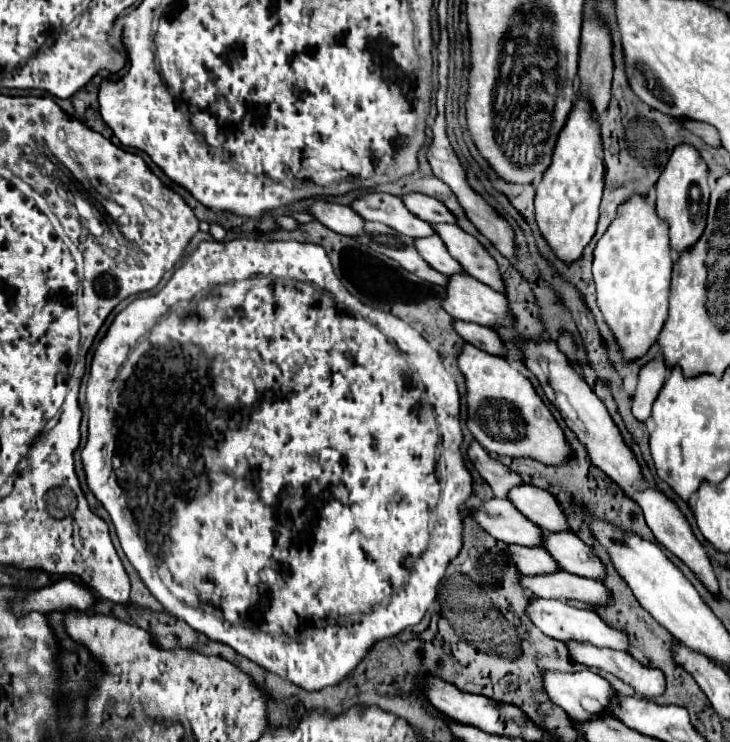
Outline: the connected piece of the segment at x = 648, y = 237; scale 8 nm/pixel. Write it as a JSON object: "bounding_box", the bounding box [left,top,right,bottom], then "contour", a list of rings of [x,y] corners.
{"bounding_box":[593,189,671,361],"contour":[[[653,189],[647,195],[633,193],[617,207],[617,217],[597,241],[593,253],[597,303],[629,361],[641,357],[661,333],[667,319],[671,267],[669,229],[655,211]]]}

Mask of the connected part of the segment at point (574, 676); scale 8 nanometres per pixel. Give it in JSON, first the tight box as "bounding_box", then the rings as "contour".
{"bounding_box":[543,671,619,721],"contour":[[[547,671],[543,683],[549,699],[563,707],[569,717],[575,717],[575,721],[589,721],[591,717],[599,717],[599,713],[607,713],[607,701],[619,697],[609,681],[591,671]]]}

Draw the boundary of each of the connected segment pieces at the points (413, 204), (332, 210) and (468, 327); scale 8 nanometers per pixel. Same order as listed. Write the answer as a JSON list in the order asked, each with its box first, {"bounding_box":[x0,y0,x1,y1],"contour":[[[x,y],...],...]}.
[{"bounding_box":[401,193,457,225],"contour":[[[409,193],[401,199],[411,213],[415,213],[419,219],[423,219],[431,225],[457,223],[455,215],[441,201],[435,201],[433,197],[427,197],[427,195],[421,195],[421,193]]]},{"bounding_box":[309,201,365,237],"contour":[[[315,201],[309,213],[315,215],[319,223],[333,229],[335,233],[341,233],[341,235],[347,235],[347,237],[363,235],[365,219],[359,217],[359,213],[355,213],[351,207],[327,203],[327,201]]]},{"bounding_box":[455,321,503,355],"contour":[[[455,321],[455,331],[471,345],[493,353],[493,355],[501,355],[503,353],[503,341],[499,341],[499,333],[495,333],[489,327],[481,327],[475,323],[467,323],[467,321]]]}]

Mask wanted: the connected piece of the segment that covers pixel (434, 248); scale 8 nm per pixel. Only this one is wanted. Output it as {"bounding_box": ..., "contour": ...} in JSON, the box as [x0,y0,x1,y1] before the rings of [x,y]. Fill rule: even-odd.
{"bounding_box":[415,235,463,275],"contour":[[[437,235],[415,239],[415,247],[433,269],[437,269],[445,275],[463,273],[463,267],[459,265],[459,261],[455,261],[455,257],[451,257],[451,253],[447,253],[447,245],[443,245],[443,241],[439,241]]]}

